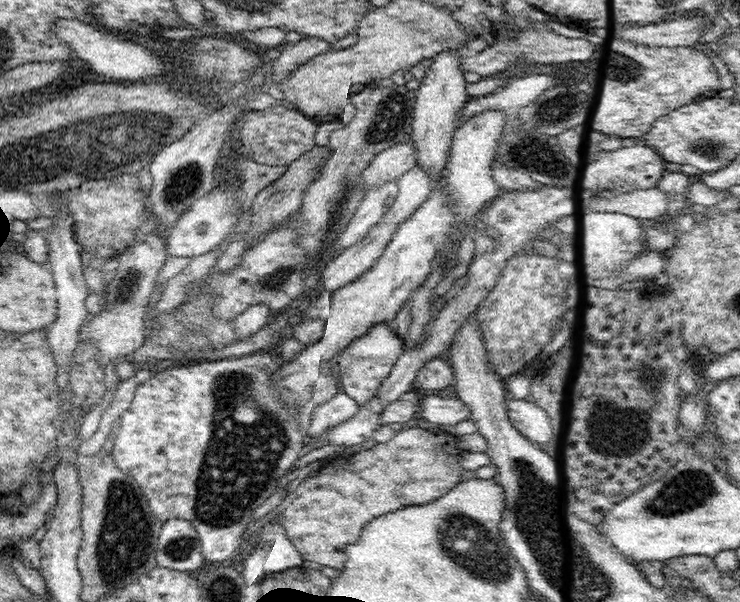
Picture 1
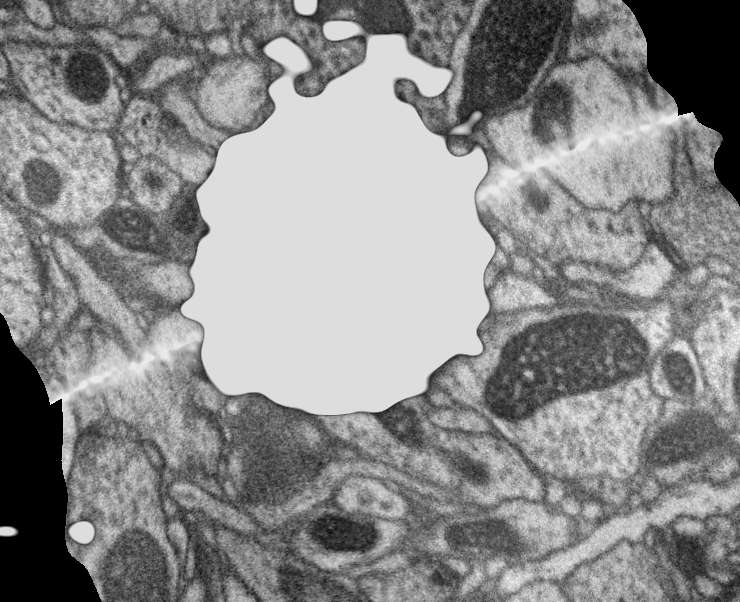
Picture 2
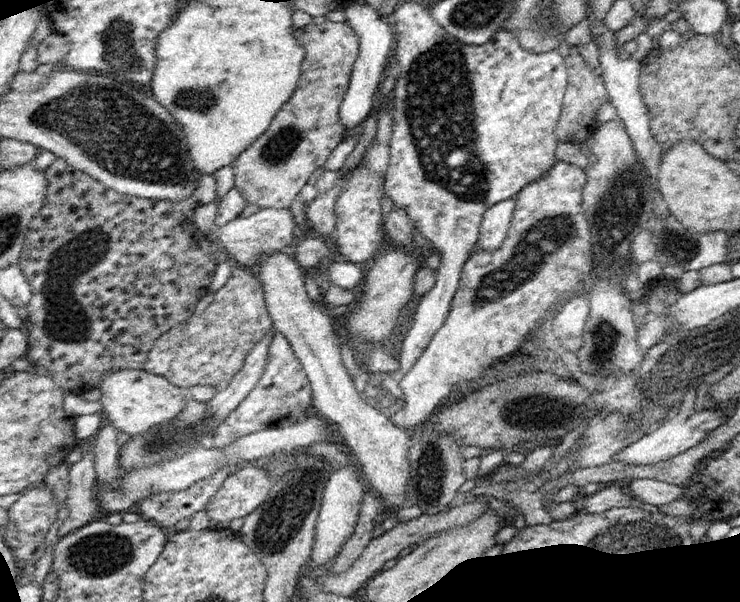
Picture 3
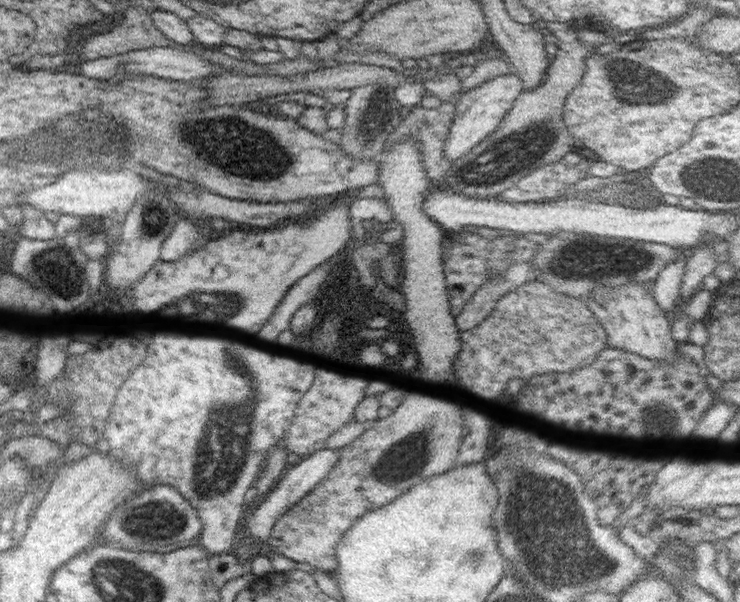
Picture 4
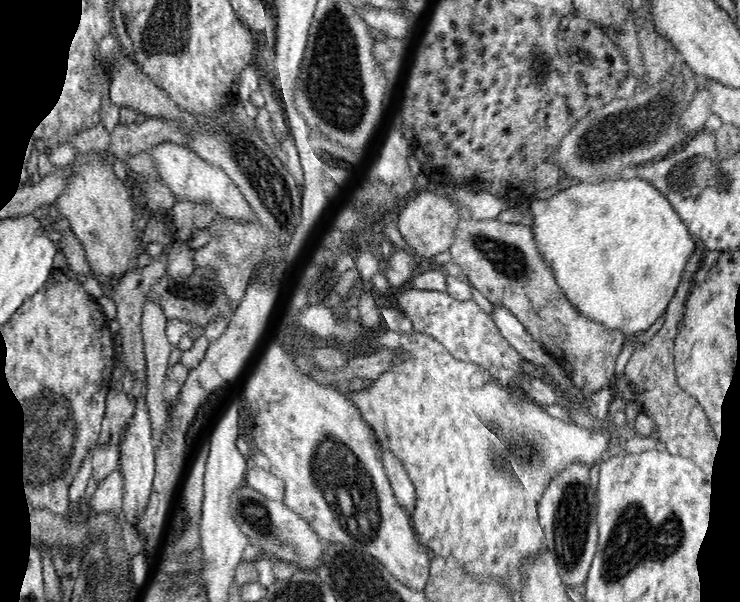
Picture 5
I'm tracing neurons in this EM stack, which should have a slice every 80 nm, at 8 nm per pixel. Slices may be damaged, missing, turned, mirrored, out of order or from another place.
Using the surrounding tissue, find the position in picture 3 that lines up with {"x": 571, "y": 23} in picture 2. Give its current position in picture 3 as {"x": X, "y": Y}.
{"x": 112, "y": 66}

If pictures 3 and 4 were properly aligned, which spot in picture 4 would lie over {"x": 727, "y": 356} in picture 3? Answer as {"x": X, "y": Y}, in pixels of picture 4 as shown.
{"x": 54, "y": 130}

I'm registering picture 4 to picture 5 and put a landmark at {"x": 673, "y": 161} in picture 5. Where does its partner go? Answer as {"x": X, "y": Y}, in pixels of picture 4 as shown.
{"x": 523, "y": 591}

